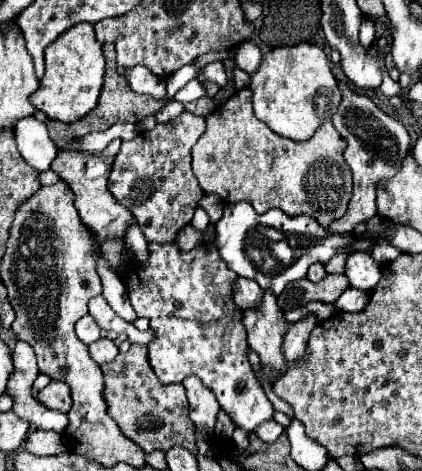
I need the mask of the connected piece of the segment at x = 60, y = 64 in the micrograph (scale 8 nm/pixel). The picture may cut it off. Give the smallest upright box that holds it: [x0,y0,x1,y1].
[31,23,105,123]

